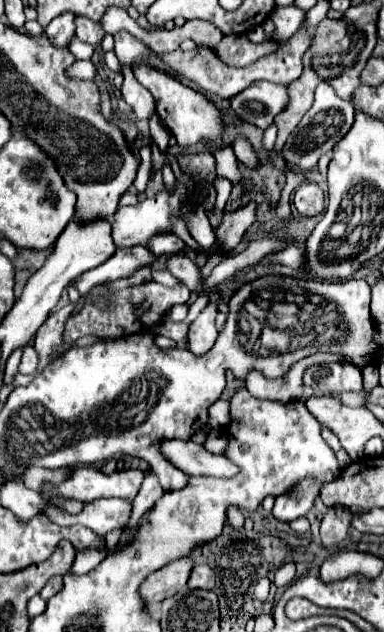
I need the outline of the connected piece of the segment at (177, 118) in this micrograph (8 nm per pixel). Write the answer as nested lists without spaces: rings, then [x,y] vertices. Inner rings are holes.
[[[135,67],[133,69],[137,81],[151,91],[151,95],[155,97],[157,101],[157,115],[161,117],[163,125],[175,135],[177,139],[177,145],[183,147],[189,147],[193,143],[199,143],[199,141],[205,141],[213,147],[221,147],[225,145],[223,141],[223,125],[221,125],[221,119],[219,119],[219,111],[217,107],[205,97],[201,95],[199,91],[191,89],[191,87],[185,87],[181,85],[175,77],[171,75],[165,75],[161,71],[155,71],[151,67]]]

